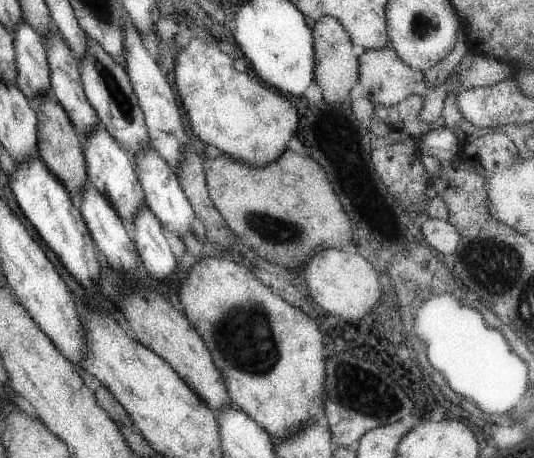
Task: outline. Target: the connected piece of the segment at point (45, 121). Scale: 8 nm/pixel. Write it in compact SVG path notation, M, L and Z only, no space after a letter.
M48 91L45 95L38 95L37 97L34 97L32 105L35 108L37 117L37 156L39 156L40 160L43 161L47 170L52 172L55 175L55 178L65 187L65 190L69 192L70 198L77 202L79 200L79 193L82 192L84 185L88 183L83 141L79 137L79 134L77 134L74 126L71 124L67 113L63 110L63 107L55 100L55 98L52 97L50 91Z

